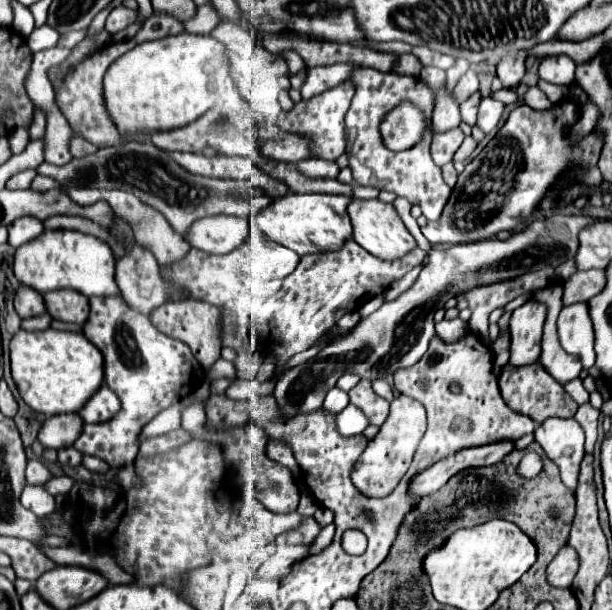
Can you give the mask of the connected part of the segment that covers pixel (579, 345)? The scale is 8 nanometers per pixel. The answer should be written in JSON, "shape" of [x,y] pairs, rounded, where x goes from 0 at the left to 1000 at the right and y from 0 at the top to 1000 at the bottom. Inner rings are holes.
{"shape":[[[959,497],[926,500],[917,507],[910,523],[917,569],[926,579],[953,589],[953,605],[966,605],[972,598],[969,533],[959,510]]]}

